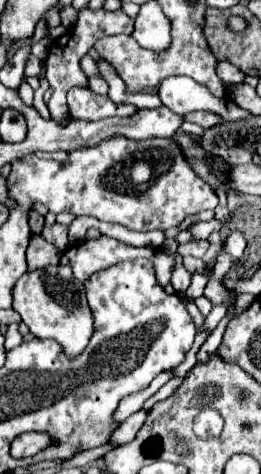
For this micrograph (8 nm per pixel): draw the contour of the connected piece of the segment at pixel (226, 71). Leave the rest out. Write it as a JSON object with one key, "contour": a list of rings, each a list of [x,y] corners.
{"contour":[[[217,63],[217,75],[219,75],[219,79],[223,79],[225,83],[229,83],[229,85],[237,85],[237,83],[241,83],[243,79],[245,79],[245,75],[243,75],[243,71],[239,71],[235,65],[231,65],[231,63]]]}

